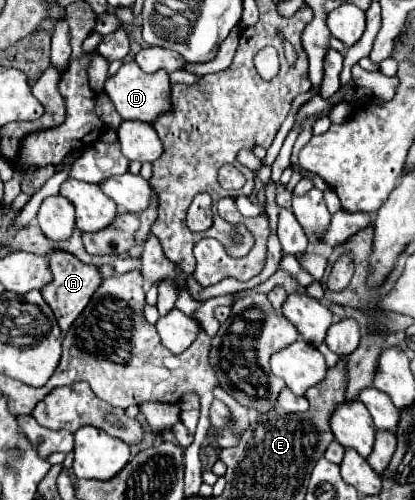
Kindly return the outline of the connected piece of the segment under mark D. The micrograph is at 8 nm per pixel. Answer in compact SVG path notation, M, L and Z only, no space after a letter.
M134 61L122 63L116 75L110 75L104 83L104 91L114 103L116 111L120 113L122 119L138 119L138 121L148 121L154 123L156 115L164 113L170 109L170 83L168 83L168 73L144 73L138 69Z

